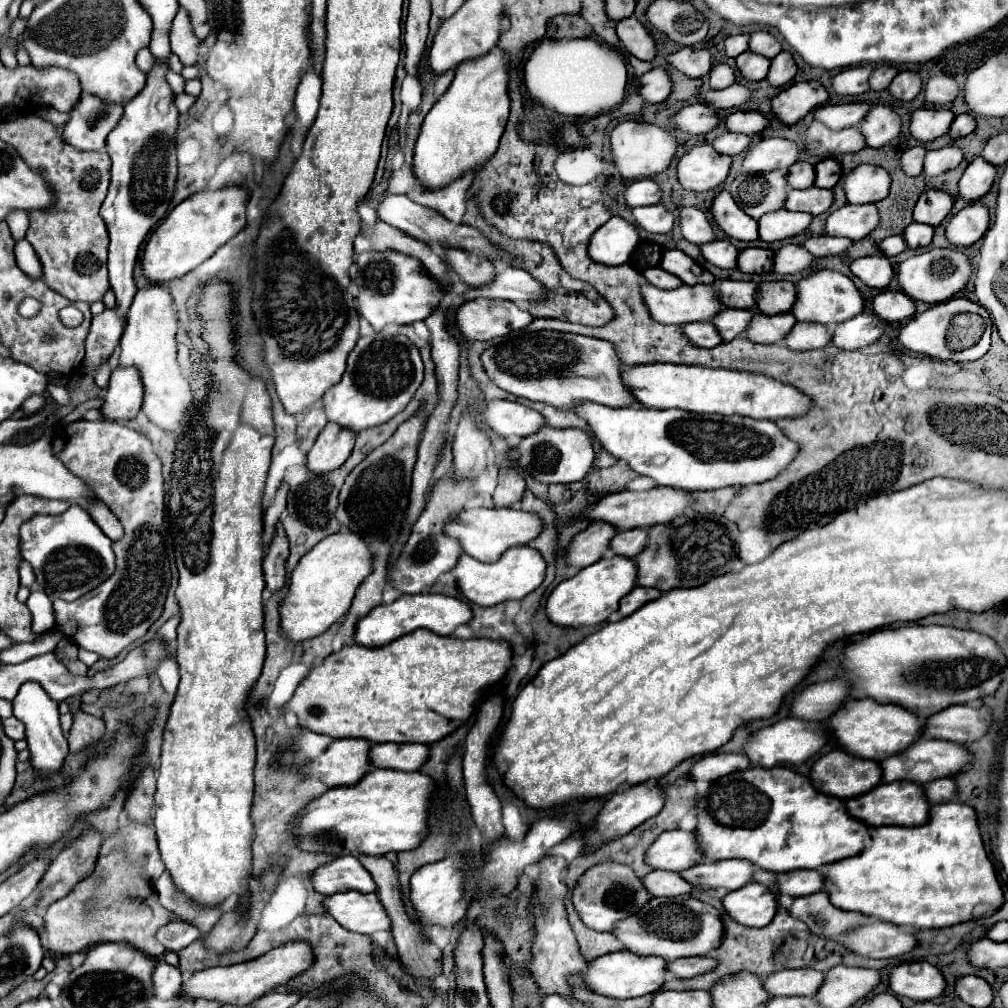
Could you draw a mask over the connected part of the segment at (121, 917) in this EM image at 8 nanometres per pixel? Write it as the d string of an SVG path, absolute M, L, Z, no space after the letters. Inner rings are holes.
M118 848L108 856L98 858L92 876L78 882L68 896L48 906L44 916L44 934L40 934L40 938L42 946L56 954L82 952L86 946L100 942L128 942L130 946L144 950L144 954L158 958L166 952L166 948L156 940L156 932L164 924L176 920L180 920L176 914L160 906L152 884L144 876L142 866L138 862L130 862L126 852ZM88 900L94 900L96 904L90 912L86 910Z

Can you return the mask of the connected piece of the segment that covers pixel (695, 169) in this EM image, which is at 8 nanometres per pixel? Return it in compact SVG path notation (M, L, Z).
M700 144L680 158L678 180L686 190L706 192L726 180L730 166L730 156L718 154L710 144Z

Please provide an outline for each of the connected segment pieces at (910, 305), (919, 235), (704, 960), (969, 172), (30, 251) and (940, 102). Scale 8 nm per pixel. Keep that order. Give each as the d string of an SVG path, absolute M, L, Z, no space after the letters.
M884 290L874 298L872 312L884 322L902 322L916 314L916 302L904 292Z
M912 222L906 230L904 230L904 240L908 244L908 248L916 250L916 248L926 248L932 242L934 236L934 228L928 224L918 224Z
M694 956L694 958L678 958L668 964L668 970L678 978L694 978L706 972L716 970L718 960L712 956Z
M978 156L964 170L964 174L960 178L960 184L958 184L960 196L966 198L968 202L974 202L974 200L982 198L990 190L994 178L996 178L996 166L994 164L988 164L984 158Z
M20 240L16 244L16 262L18 262L18 268L30 278L42 278L42 264L34 248L26 240Z
M936 74L932 76L928 82L926 82L926 88L924 88L924 94L926 94L926 100L934 106L946 106L946 104L952 104L956 100L960 92L960 86L958 82L952 78L952 76L946 76L946 74Z

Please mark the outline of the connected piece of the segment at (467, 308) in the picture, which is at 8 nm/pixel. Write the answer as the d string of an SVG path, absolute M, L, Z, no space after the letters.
M476 298L468 300L458 308L456 324L458 330L468 340L492 340L496 336L506 336L514 330L526 328L534 316L528 310L518 308L510 300Z

